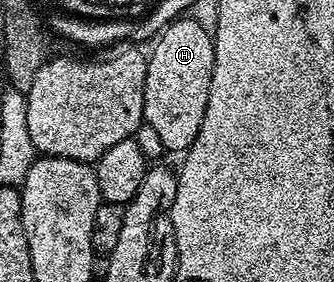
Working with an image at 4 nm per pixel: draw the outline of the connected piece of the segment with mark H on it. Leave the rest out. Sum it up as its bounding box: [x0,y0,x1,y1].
[142,17,214,153]

